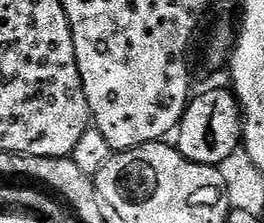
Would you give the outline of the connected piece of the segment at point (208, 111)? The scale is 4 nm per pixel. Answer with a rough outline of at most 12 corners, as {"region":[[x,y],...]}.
{"region":[[231,88],[191,98],[178,148],[199,165],[223,166],[242,145]]}

